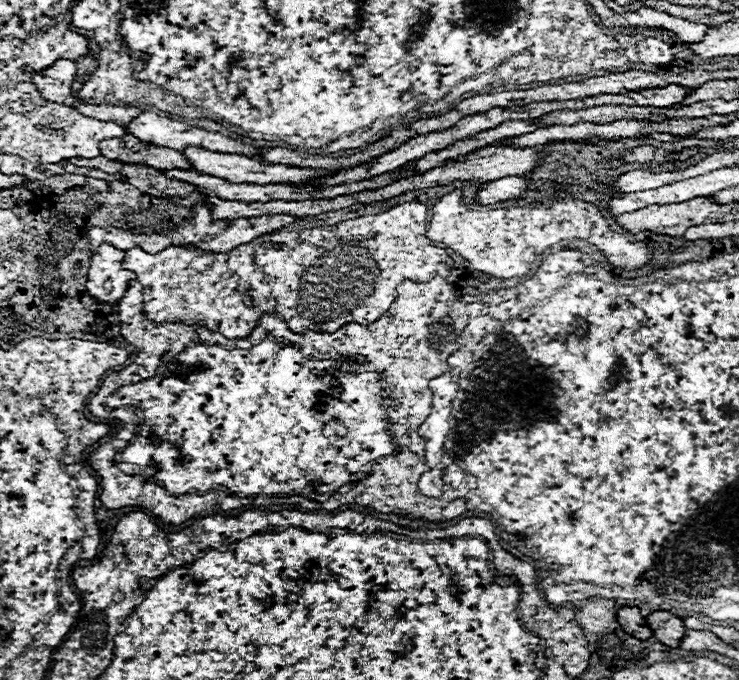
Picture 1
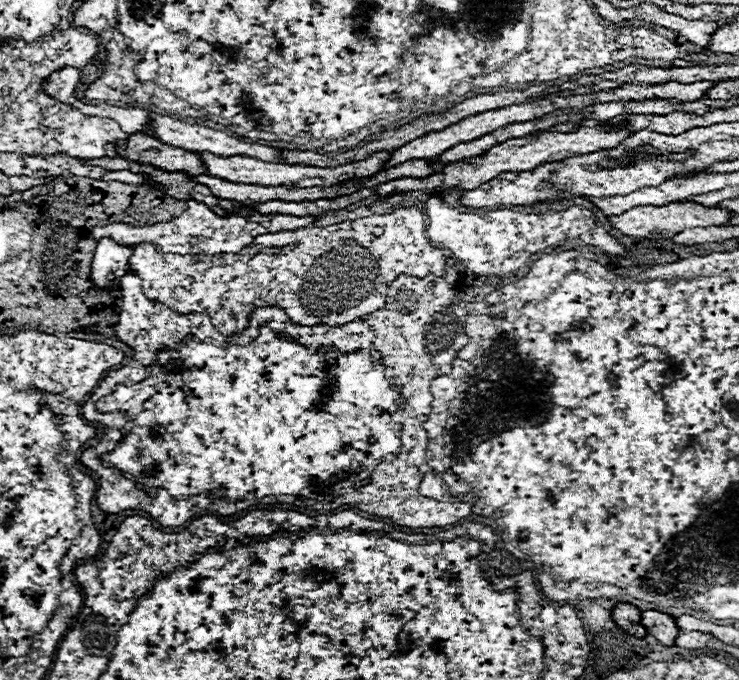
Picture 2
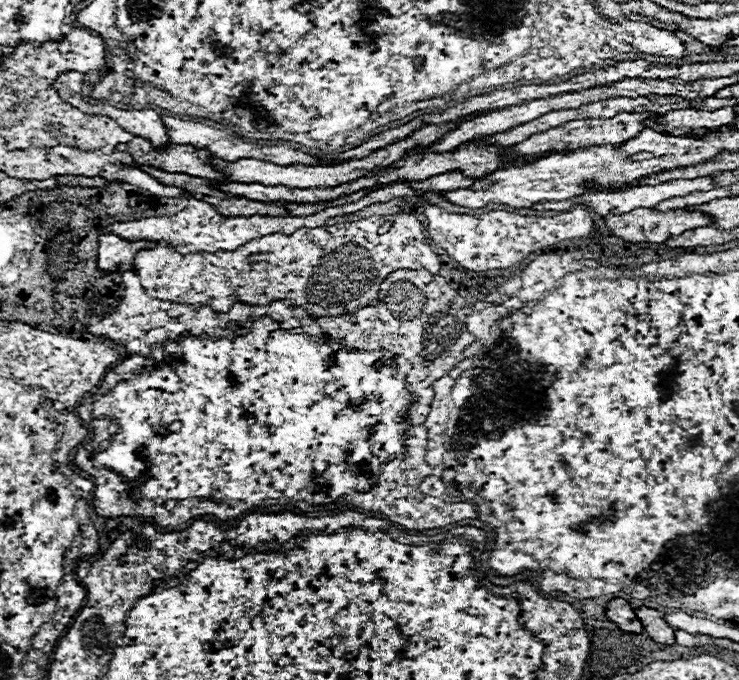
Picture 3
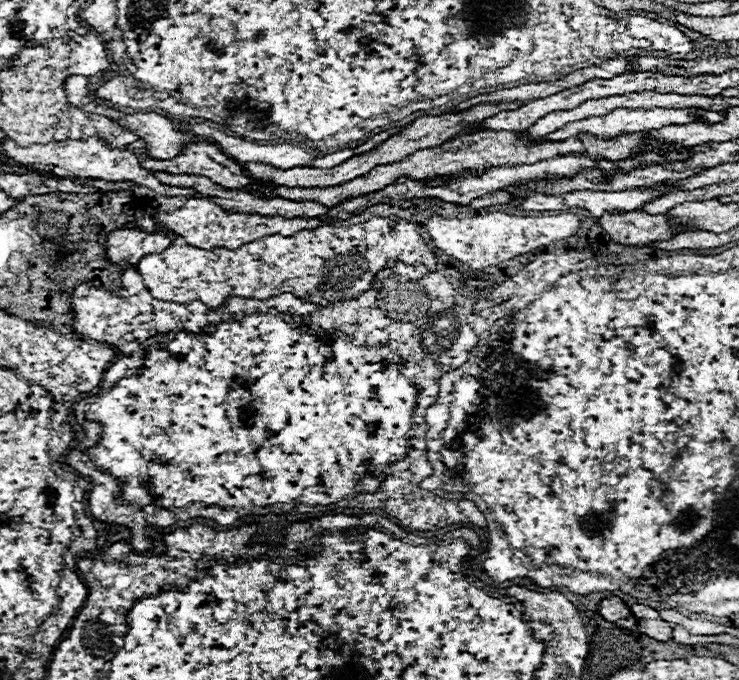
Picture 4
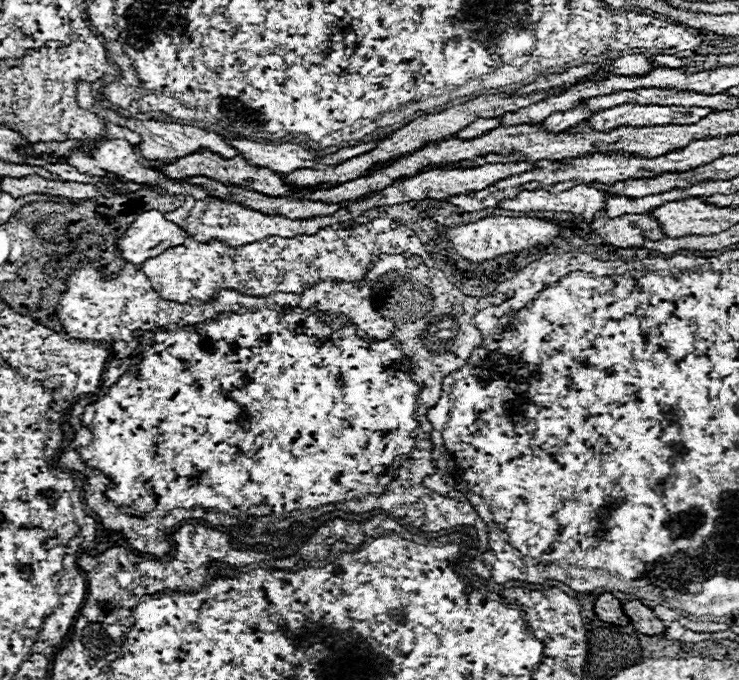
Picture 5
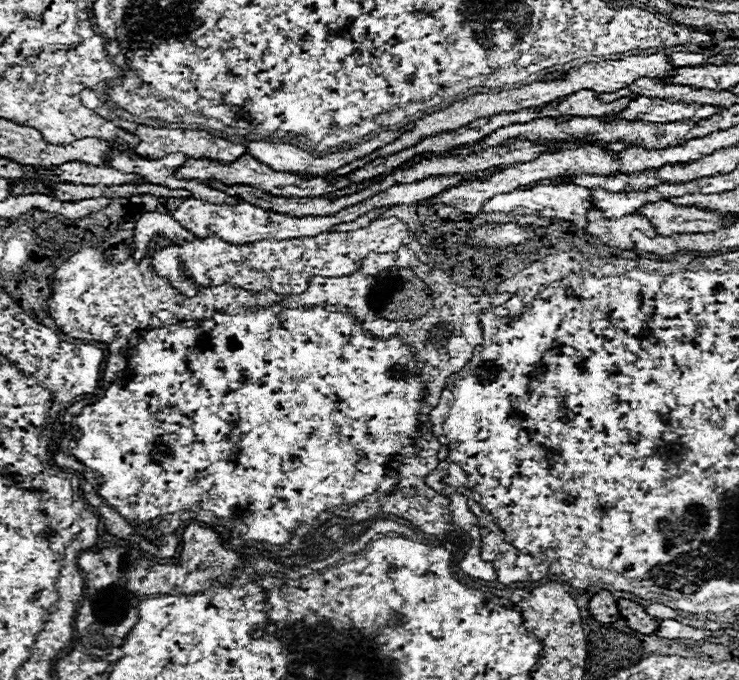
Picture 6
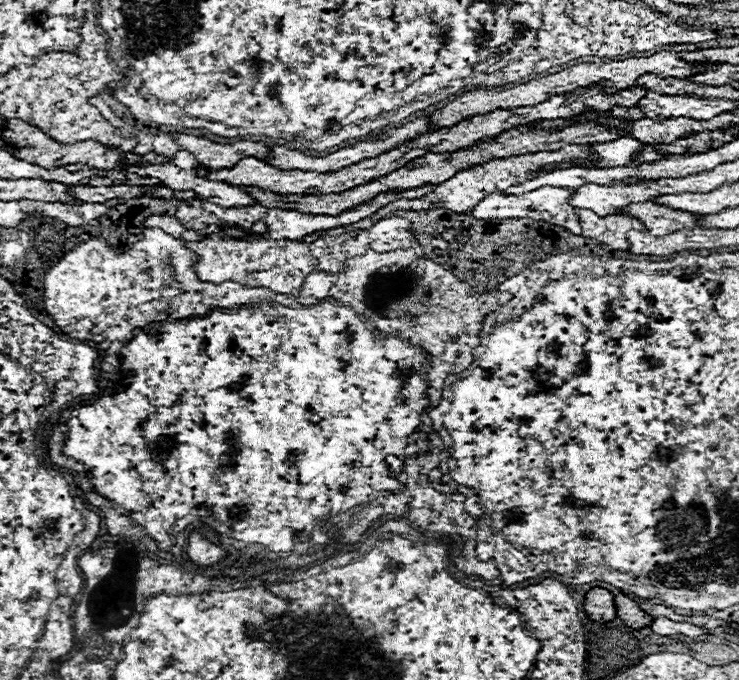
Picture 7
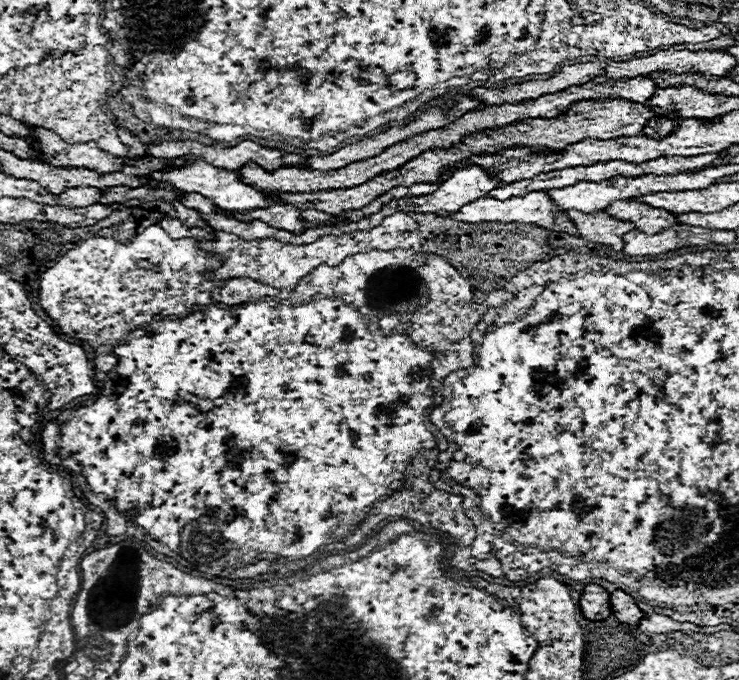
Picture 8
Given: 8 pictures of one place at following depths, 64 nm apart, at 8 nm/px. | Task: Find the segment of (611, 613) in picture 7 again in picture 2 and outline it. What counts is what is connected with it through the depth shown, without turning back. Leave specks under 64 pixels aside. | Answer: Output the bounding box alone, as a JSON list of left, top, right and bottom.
[612,602,648,638]

